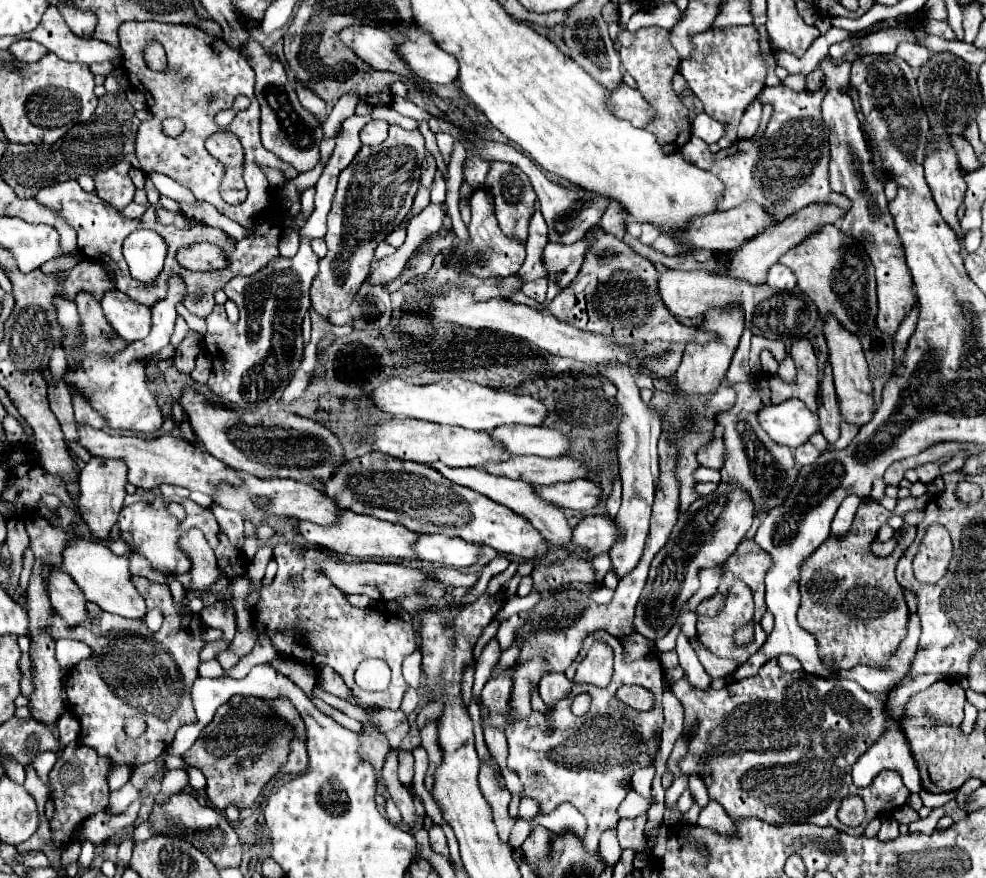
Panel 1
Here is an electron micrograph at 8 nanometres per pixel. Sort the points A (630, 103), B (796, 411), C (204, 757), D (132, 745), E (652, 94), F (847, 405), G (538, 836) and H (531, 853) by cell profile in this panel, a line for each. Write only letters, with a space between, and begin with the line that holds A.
A
B
C
D
E
F
G H

